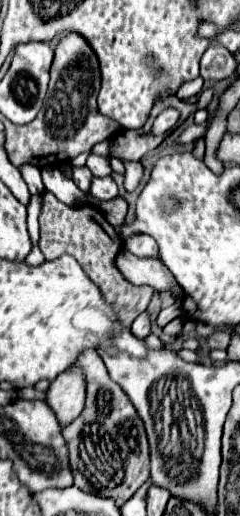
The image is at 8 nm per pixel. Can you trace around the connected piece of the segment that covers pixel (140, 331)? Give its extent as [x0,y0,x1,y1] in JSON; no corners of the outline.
[133,313,151,339]

